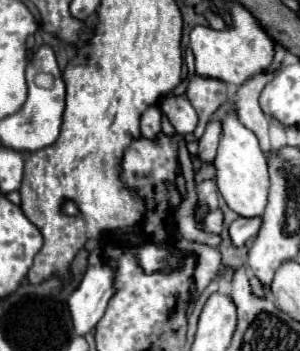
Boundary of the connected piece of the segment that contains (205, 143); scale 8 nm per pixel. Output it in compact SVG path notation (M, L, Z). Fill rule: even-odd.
M211 121L203 133L203 137L199 139L199 157L203 161L213 161L217 155L217 147L219 147L219 139L221 139L221 121Z

